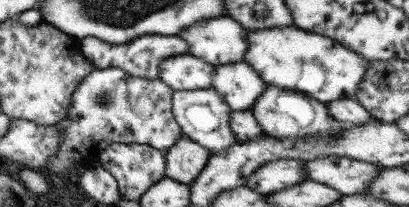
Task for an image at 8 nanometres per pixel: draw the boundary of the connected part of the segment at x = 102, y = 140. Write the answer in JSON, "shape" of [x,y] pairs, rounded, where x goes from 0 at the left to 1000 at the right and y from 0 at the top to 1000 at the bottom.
{"shape":[[[281,324],[227,333],[176,444],[159,560],[134,594],[149,633],[134,754],[112,778],[117,826],[156,836],[178,797],[232,778],[244,715],[267,691],[364,700],[401,749],[440,662],[443,623],[418,541],[423,430],[386,382],[342,382]]]}

